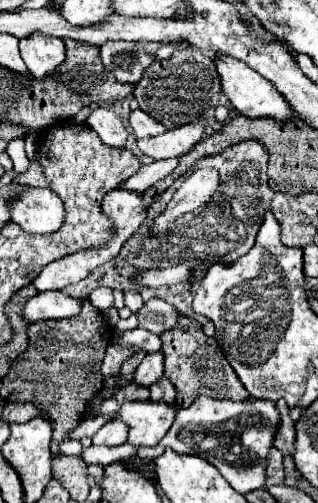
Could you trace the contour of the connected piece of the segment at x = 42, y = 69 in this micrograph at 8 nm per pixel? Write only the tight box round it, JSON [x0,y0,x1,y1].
[19,34,65,78]

